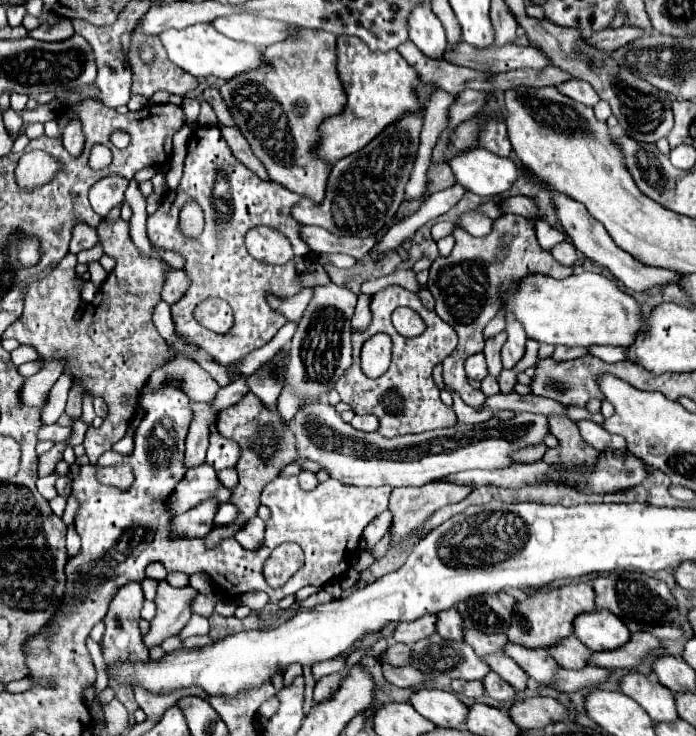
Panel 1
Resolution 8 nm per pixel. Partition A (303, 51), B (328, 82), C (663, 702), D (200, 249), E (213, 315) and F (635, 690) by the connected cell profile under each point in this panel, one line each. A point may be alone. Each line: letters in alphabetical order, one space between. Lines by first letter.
A B
C F
D
E

